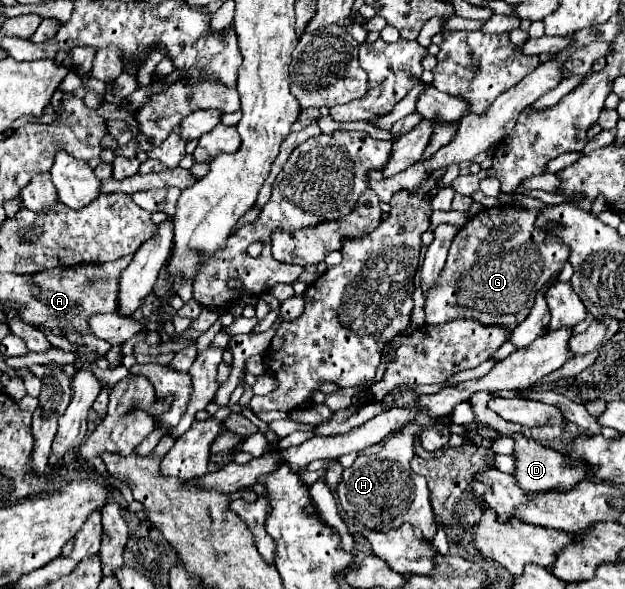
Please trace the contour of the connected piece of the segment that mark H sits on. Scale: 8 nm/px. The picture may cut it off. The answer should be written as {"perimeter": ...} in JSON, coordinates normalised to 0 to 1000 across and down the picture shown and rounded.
{"perimeter":[[[640,732],[614,752],[608,769],[576,772],[560,796],[550,796],[538,837],[550,871],[579,888],[586,898],[618,902],[627,895],[634,898],[643,888],[656,888],[675,902],[678,919],[691,922],[698,908],[698,885],[685,844],[682,813],[656,796],[659,776],[659,739]]]}

